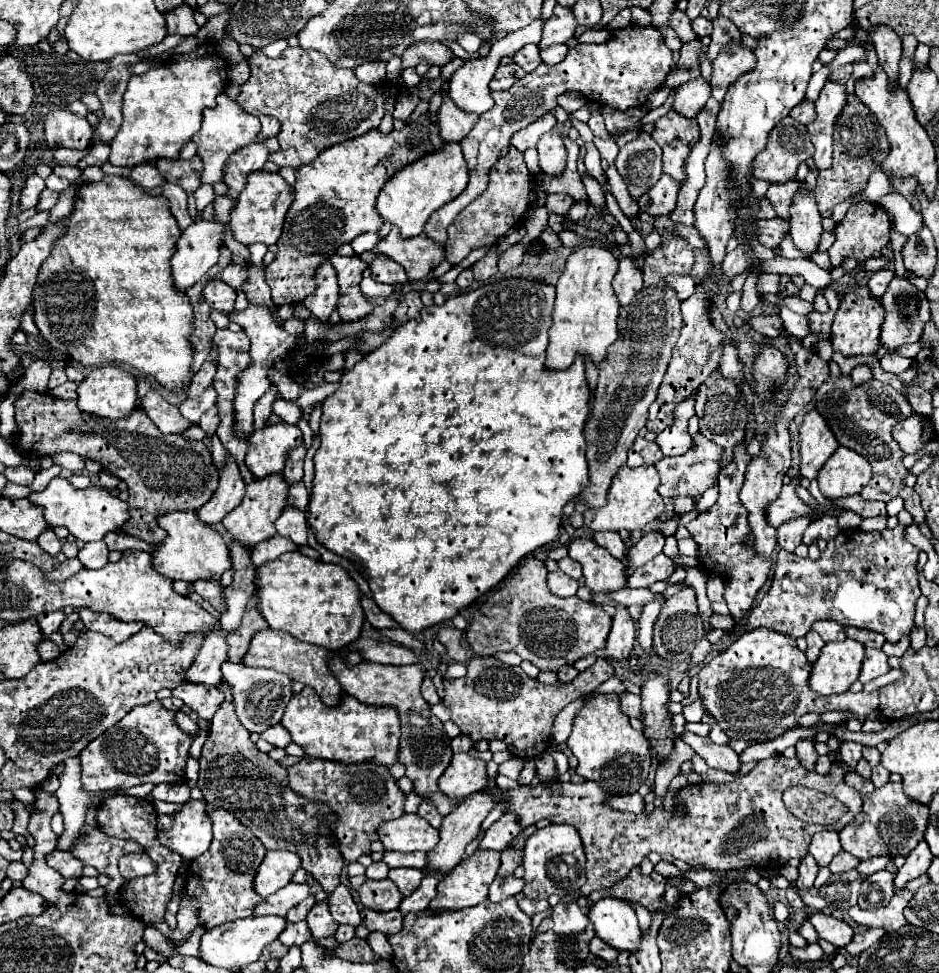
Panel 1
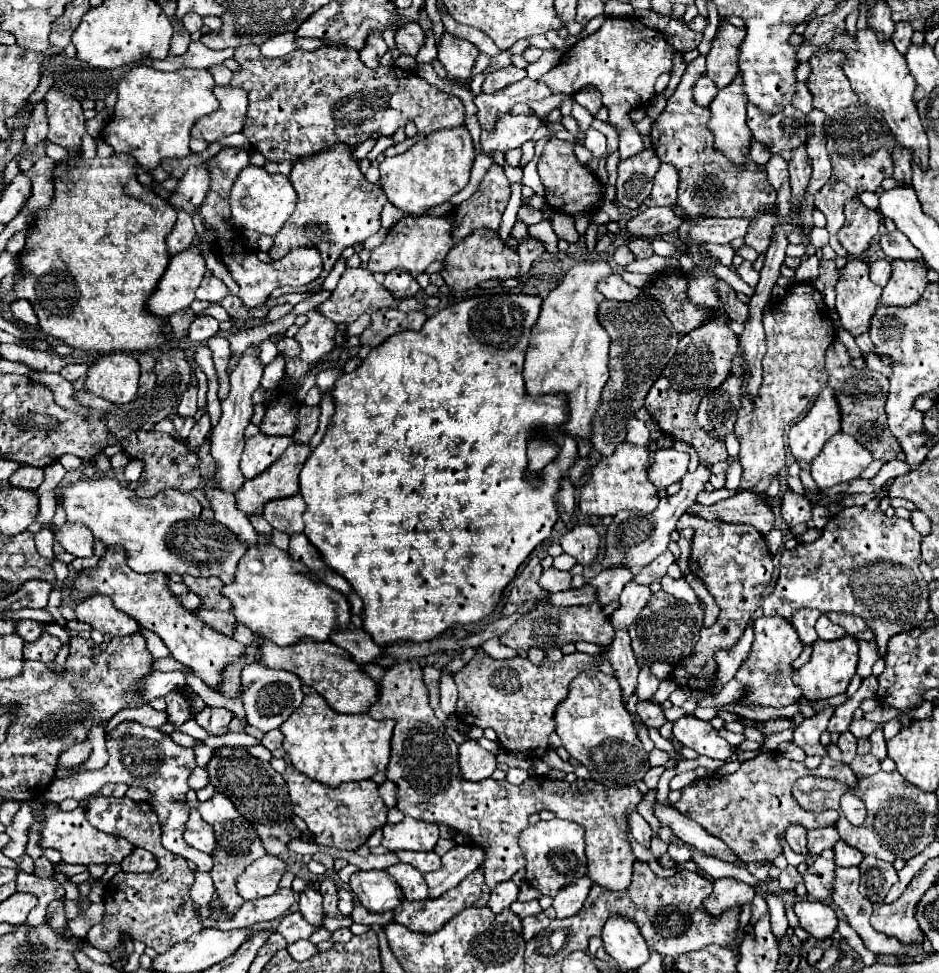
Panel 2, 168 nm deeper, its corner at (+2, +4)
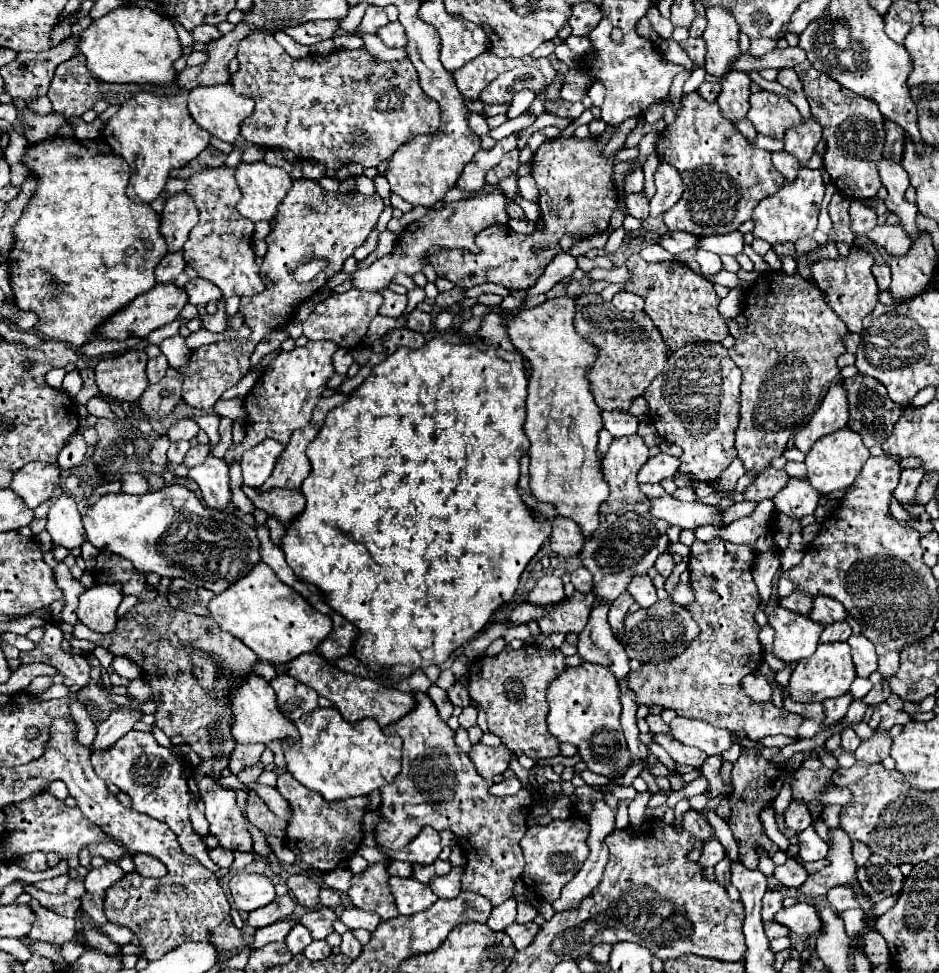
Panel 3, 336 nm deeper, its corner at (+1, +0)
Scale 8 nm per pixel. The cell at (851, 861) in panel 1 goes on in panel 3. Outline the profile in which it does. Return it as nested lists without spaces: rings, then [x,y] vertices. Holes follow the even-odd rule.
[[[854,841],[854,843],[852,843],[852,855],[854,855],[856,865],[858,865],[858,867],[862,867],[862,865],[868,861],[868,857],[870,857],[872,853],[870,853],[870,849],[868,849],[866,845],[862,845],[862,843]]]

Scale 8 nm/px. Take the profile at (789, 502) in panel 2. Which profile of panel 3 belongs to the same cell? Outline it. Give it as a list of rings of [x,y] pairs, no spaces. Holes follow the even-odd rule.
[[[790,477],[786,487],[780,489],[780,493],[776,493],[772,497],[772,501],[778,511],[802,519],[802,517],[814,513],[814,509],[818,507],[818,501],[820,501],[820,493],[806,479]]]

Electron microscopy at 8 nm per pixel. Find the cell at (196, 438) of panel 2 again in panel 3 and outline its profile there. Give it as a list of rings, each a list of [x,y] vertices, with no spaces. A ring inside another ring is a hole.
[[[196,445],[196,447],[192,447],[192,449],[186,453],[184,465],[186,465],[186,467],[196,467],[196,465],[200,465],[208,455],[210,455],[210,447],[208,447],[208,445]]]

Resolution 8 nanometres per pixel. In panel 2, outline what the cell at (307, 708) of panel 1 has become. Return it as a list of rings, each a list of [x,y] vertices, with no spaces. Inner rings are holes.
[[[311,693],[305,695],[305,701],[279,729],[285,735],[283,749],[289,753],[291,763],[307,777],[329,787],[337,787],[345,781],[371,779],[377,771],[387,769],[393,727],[395,721],[377,721],[367,713],[335,713],[321,695]]]

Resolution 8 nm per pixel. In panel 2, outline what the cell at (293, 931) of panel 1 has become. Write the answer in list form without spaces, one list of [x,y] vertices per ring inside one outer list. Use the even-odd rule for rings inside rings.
[[[297,911],[297,913],[287,913],[287,915],[281,919],[277,931],[285,937],[287,943],[295,943],[297,939],[307,939],[307,937],[315,931],[315,927],[309,925],[309,923],[303,919],[303,915]]]

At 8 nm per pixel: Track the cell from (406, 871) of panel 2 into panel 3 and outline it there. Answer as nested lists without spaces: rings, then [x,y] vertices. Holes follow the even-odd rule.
[[[390,877],[390,893],[394,895],[400,915],[414,915],[418,911],[426,911],[438,901],[438,897],[430,891],[428,885],[422,885],[414,879]]]

